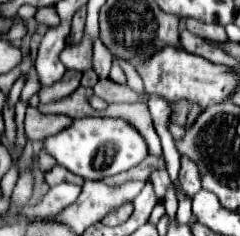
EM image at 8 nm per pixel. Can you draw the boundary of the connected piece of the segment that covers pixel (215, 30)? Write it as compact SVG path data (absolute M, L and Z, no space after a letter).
M188 19L186 29L192 31L194 35L202 37L202 39L208 39L208 41L214 41L214 43L224 43L220 25L204 25L204 23L198 23L196 19Z

